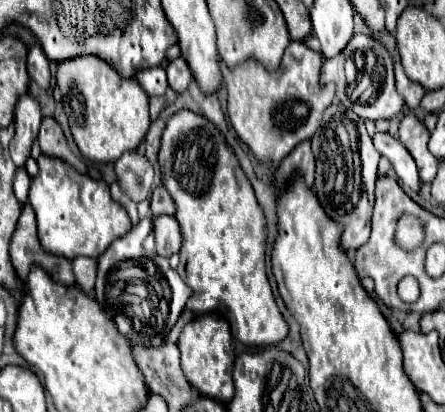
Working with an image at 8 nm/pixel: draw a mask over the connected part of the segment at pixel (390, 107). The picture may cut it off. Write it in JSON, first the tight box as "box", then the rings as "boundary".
{"box":[352,58,404,120],"boundary":[[[388,58],[380,60],[384,68],[384,84],[380,86],[380,92],[374,100],[374,104],[356,104],[352,108],[360,118],[364,120],[390,120],[400,114],[404,108],[402,96],[396,92],[396,80],[394,80],[394,62]]]}

